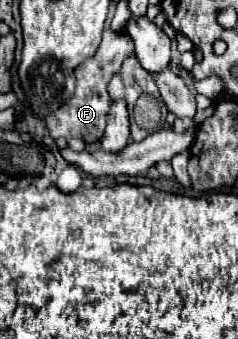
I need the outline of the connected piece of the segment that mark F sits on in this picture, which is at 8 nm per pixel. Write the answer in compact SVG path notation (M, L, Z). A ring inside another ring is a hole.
M107 28L103 32L103 42L99 46L99 54L95 58L85 60L77 70L75 70L75 78L77 78L77 88L75 88L75 96L71 100L65 102L65 106L47 116L47 128L53 140L57 138L81 138L87 144L89 142L99 142L103 136L103 128L107 126L107 112L113 104L111 94L107 90L111 78L121 70L123 62L135 54L135 44L131 40L131 36L125 30L113 30Z

